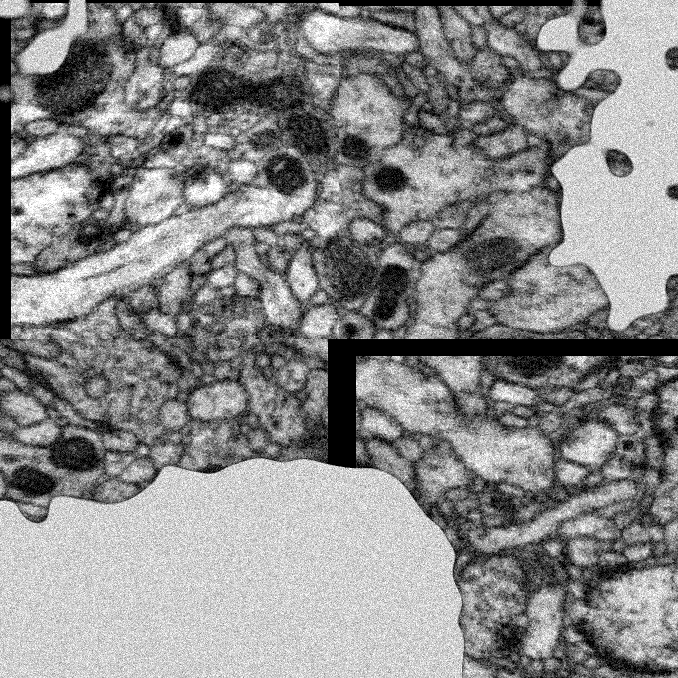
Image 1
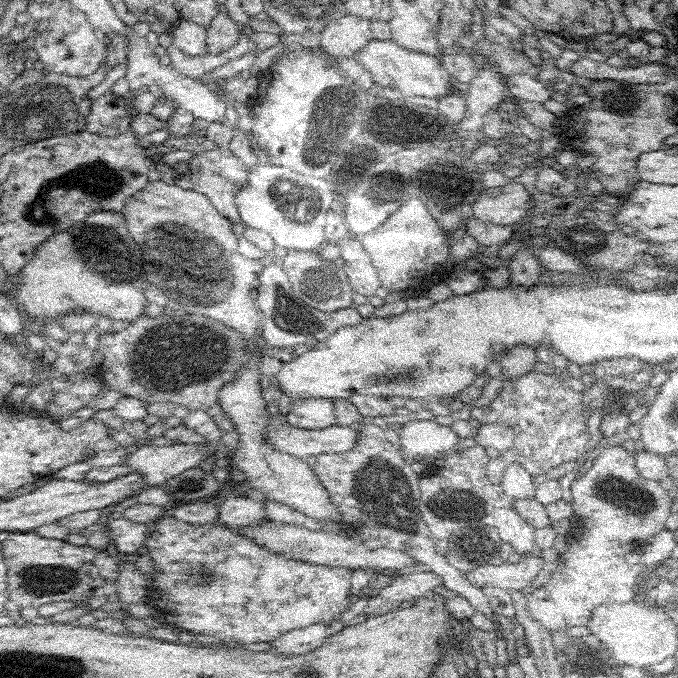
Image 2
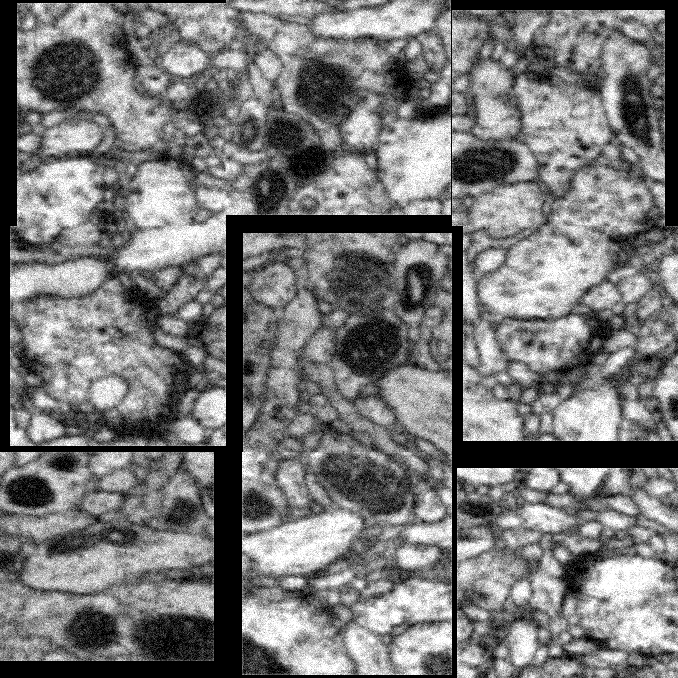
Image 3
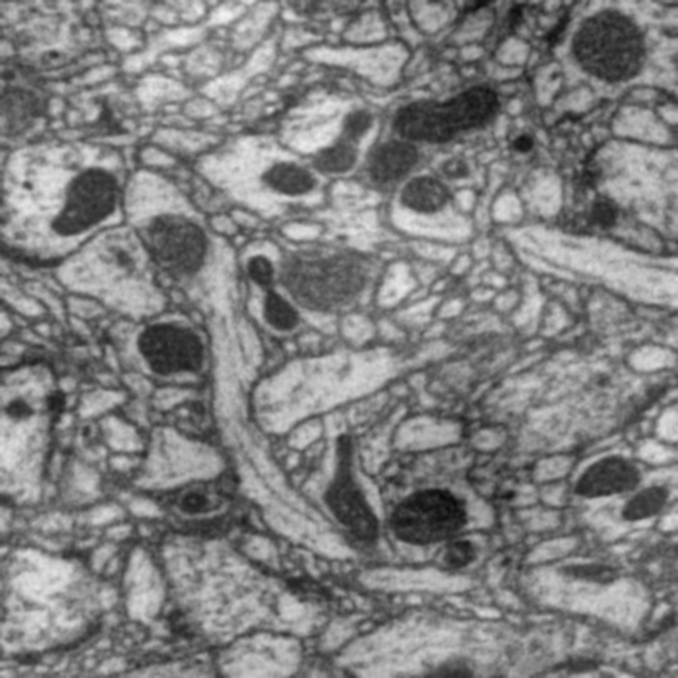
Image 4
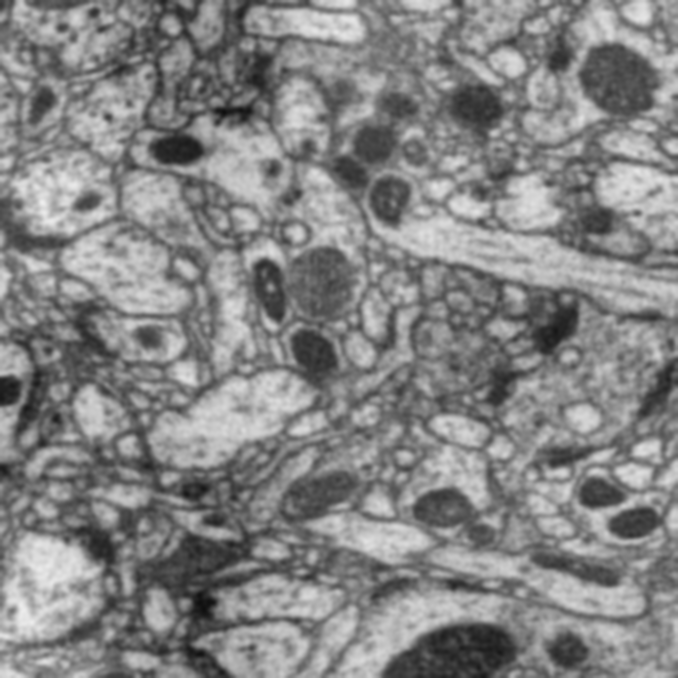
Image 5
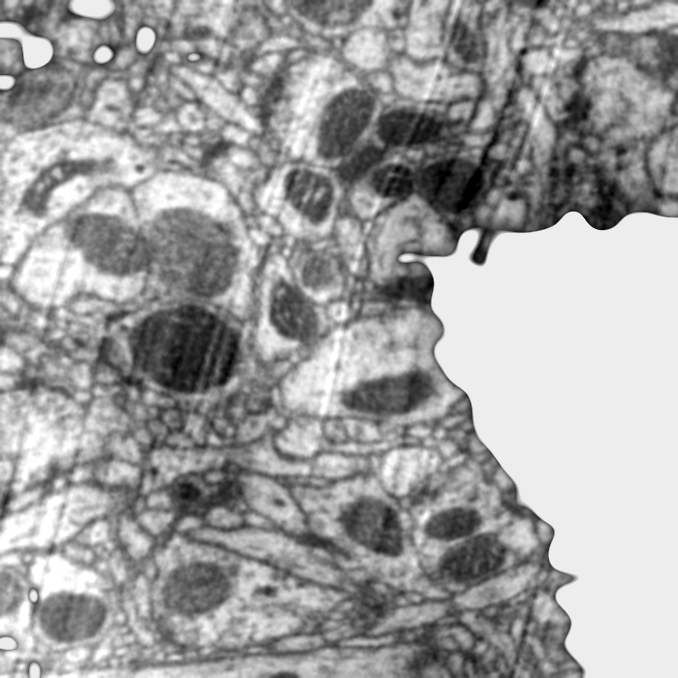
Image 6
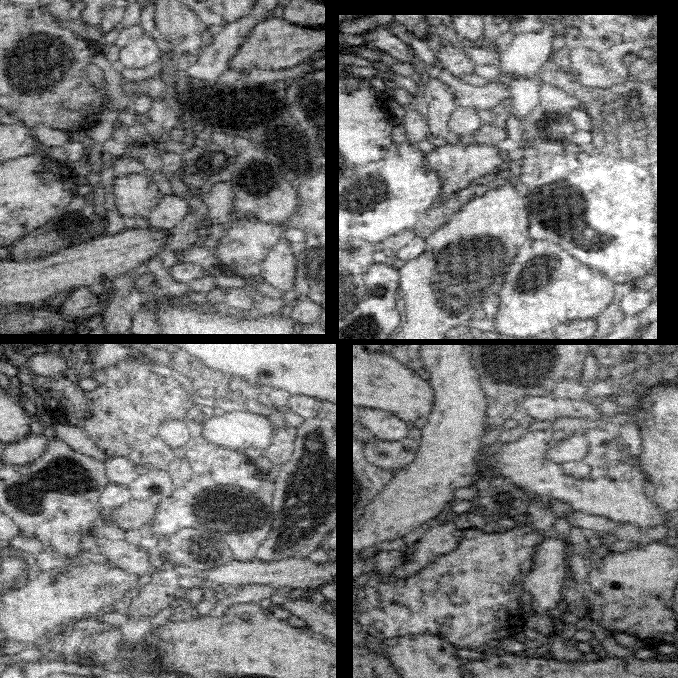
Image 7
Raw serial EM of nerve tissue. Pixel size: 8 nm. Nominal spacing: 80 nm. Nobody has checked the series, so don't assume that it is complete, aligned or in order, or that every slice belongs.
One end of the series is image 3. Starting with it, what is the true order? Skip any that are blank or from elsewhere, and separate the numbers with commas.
3, 5, 1, 4, 7, 2, 6

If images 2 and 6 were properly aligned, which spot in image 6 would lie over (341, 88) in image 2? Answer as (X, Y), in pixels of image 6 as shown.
(357, 94)

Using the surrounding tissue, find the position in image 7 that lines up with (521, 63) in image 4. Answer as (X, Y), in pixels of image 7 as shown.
(133, 64)

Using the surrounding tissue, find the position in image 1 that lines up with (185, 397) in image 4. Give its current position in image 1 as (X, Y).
(515, 400)

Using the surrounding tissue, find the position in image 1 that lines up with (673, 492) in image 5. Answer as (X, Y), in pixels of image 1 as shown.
(3, 454)

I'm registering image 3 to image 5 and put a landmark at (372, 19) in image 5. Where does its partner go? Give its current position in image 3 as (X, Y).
(294, 16)

